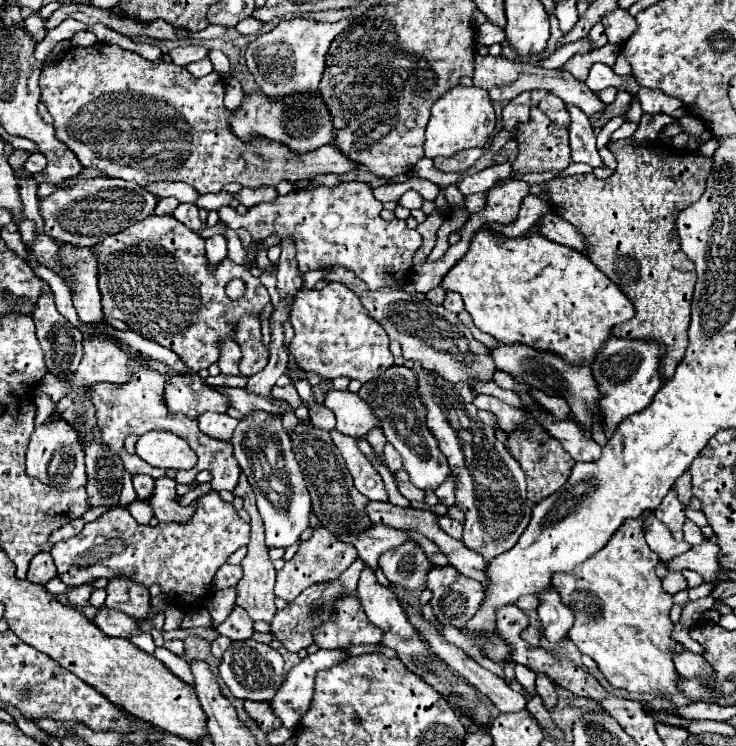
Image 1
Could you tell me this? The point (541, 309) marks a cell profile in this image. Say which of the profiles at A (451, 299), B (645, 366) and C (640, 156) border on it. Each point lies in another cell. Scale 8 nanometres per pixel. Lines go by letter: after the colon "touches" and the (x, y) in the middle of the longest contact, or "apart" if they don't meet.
A: touches (460, 295)
B: touches (600, 349)
C: touches (617, 286)

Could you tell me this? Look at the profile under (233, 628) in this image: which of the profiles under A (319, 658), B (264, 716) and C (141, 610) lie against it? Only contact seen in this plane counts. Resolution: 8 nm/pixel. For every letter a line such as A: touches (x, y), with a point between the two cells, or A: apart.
A: apart
B: apart
C: apart

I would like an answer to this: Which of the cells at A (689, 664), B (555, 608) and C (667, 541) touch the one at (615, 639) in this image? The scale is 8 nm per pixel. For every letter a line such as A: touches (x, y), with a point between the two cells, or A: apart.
A: touches (674, 664)
B: touches (567, 606)
C: touches (646, 540)

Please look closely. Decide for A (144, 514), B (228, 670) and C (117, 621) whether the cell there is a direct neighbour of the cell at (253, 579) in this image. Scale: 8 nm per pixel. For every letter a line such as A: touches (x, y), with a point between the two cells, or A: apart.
A: apart
B: apart
C: apart

